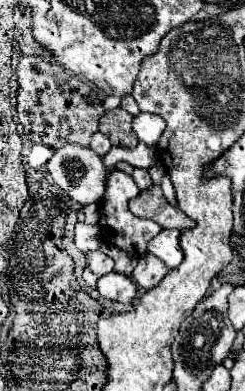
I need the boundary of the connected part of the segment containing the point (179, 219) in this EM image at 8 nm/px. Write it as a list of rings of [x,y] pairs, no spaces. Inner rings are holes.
[[[153,185],[147,191],[141,191],[135,199],[129,201],[129,209],[135,217],[153,219],[161,227],[169,227],[169,229],[183,231],[183,229],[189,229],[195,225],[195,221],[189,219],[181,209],[167,203],[159,185]]]

